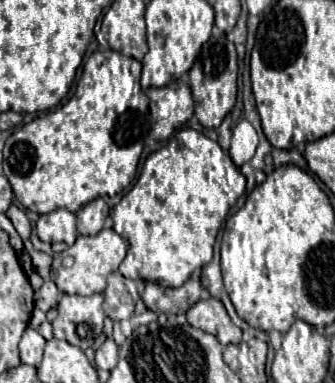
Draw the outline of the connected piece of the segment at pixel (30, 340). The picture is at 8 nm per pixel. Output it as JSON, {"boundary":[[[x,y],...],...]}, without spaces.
{"boundary":[[[27,328],[19,342],[21,362],[29,364],[29,366],[39,366],[41,358],[43,358],[43,348],[45,348],[45,338],[37,330]]]}

